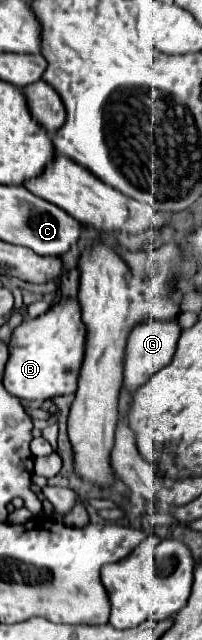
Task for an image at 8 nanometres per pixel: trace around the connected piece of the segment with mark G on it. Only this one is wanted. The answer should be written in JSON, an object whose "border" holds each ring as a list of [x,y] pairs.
{"border":[[[148,320],[132,330],[132,336],[128,336],[128,356],[124,356],[124,384],[122,388],[128,388],[128,392],[136,392],[142,384],[146,384],[160,368],[164,368],[176,350],[178,338],[180,338],[180,326],[174,320]]]}

